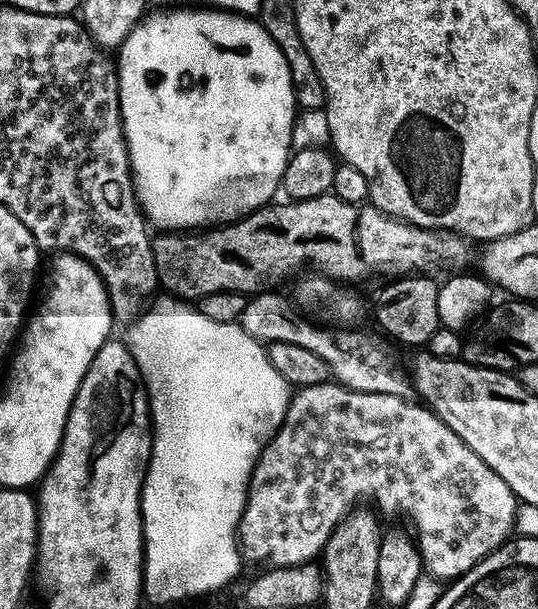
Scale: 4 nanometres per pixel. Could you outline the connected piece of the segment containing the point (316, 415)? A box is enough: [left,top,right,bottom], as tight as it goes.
[238,380,518,580]

